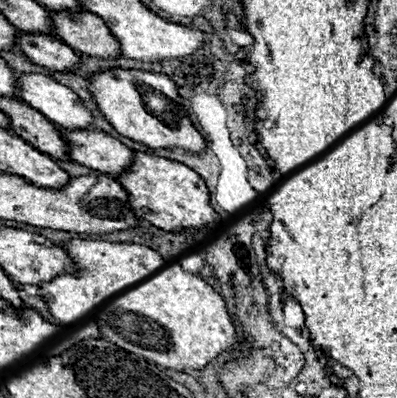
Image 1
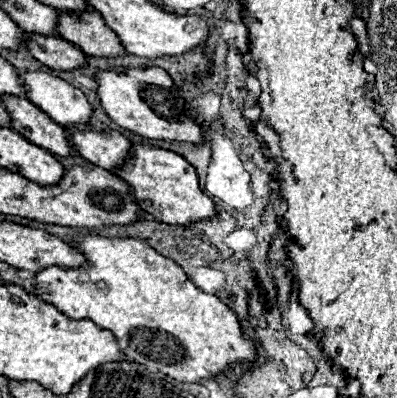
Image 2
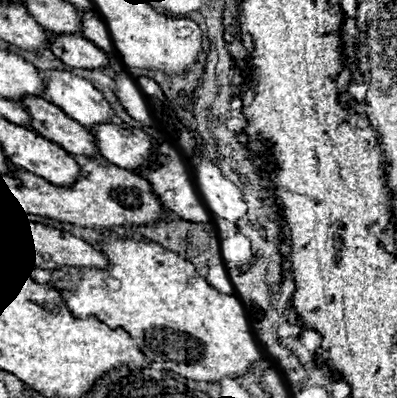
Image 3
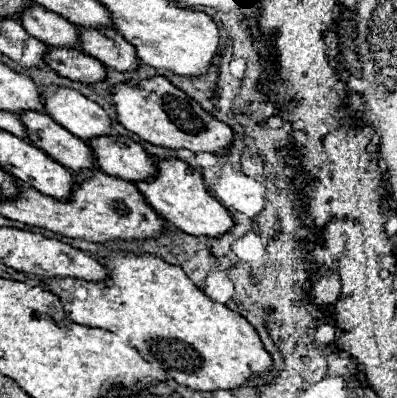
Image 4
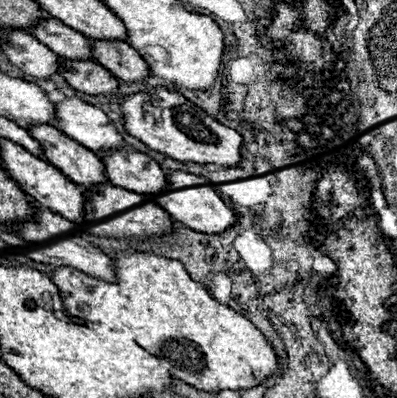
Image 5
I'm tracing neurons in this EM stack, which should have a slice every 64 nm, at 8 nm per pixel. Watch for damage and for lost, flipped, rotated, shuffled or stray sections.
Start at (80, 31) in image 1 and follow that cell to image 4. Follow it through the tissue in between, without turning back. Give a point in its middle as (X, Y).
(106, 44)

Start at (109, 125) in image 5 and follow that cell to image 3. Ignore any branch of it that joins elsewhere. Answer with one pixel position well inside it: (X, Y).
(77, 97)

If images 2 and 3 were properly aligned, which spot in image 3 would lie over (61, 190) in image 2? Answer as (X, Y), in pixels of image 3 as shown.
(73, 183)

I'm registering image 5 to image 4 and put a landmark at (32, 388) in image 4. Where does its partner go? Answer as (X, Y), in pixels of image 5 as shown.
(29, 381)

